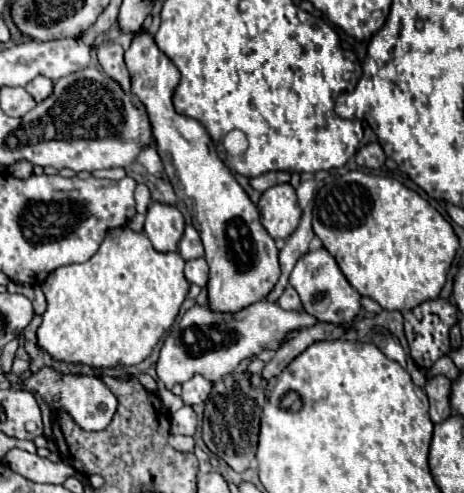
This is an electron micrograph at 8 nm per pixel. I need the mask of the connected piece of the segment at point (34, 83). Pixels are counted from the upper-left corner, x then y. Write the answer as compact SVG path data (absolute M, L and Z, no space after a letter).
M37 76L37 80L31 80L31 82L25 86L25 90L27 90L37 102L43 102L43 100L49 98L51 92L53 92L53 80L49 80L49 78L45 78L45 76Z

